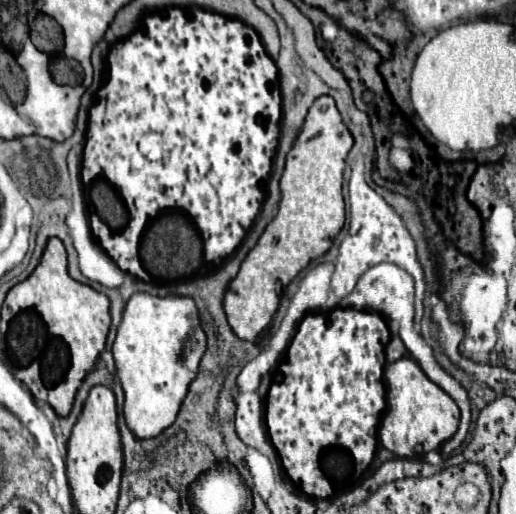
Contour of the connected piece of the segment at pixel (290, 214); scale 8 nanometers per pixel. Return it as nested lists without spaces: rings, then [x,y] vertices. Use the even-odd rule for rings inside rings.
[[[320,96],[312,104],[306,122],[288,152],[286,168],[280,180],[280,210],[266,226],[258,244],[244,258],[238,276],[230,284],[224,298],[228,324],[242,340],[256,342],[256,338],[270,326],[280,304],[276,282],[282,280],[284,286],[290,284],[300,270],[332,248],[336,234],[346,222],[342,182],[346,156],[352,146],[354,138],[346,128],[334,100],[330,96]]]

